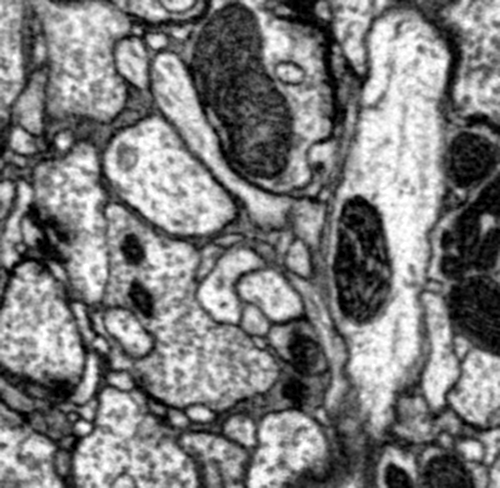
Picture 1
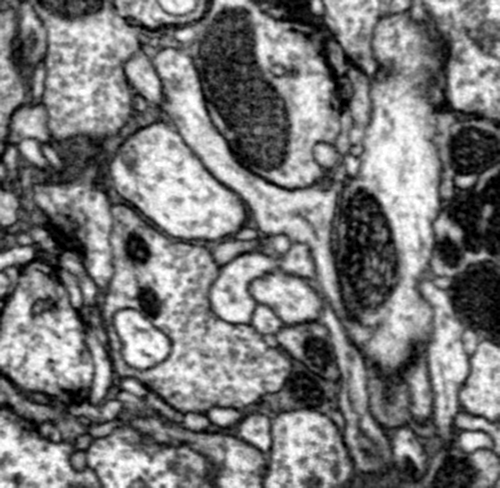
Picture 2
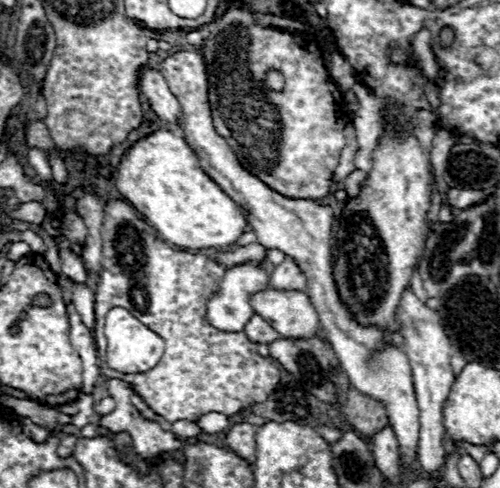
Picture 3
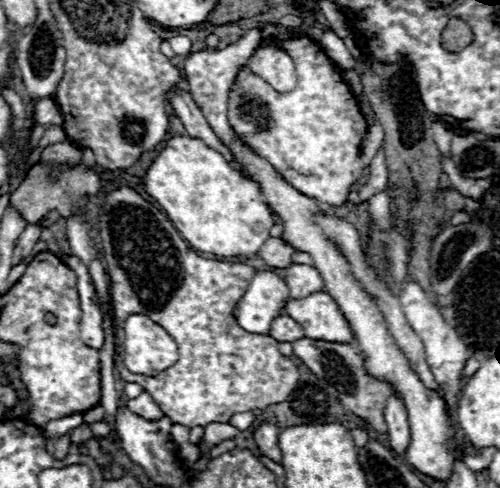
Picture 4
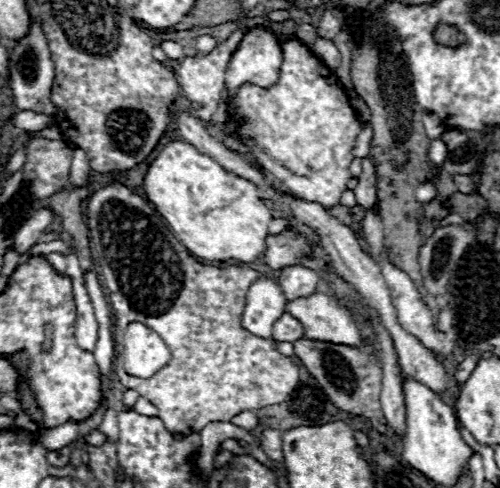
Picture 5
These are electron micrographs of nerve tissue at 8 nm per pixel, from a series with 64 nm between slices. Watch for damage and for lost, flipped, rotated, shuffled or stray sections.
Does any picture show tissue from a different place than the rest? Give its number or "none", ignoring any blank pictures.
none

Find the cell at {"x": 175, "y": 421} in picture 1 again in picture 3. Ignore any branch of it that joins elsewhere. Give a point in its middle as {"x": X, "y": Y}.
{"x": 187, "y": 429}

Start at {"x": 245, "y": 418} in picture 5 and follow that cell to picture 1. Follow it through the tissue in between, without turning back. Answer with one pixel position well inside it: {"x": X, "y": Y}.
{"x": 198, "y": 413}

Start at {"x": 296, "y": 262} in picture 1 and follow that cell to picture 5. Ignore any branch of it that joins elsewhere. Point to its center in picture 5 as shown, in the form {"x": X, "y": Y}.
{"x": 297, "y": 282}

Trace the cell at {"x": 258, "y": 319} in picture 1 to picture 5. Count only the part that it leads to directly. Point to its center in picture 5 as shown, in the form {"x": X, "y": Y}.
{"x": 285, "y": 329}

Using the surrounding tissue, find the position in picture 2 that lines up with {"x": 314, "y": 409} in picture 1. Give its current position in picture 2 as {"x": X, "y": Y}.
{"x": 325, "y": 404}

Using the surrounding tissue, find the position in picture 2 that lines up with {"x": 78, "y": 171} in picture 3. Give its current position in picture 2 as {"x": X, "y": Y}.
{"x": 80, "y": 174}

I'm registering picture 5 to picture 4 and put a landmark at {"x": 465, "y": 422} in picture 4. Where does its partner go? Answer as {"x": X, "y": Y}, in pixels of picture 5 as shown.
{"x": 463, "y": 415}

